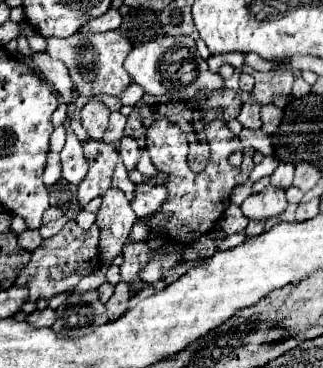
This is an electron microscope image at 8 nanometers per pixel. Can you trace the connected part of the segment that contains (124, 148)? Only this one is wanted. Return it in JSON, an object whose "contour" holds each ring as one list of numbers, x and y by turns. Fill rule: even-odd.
{"contour":[[128,136,122,138,120,158,122,158,122,162,124,162,124,166,126,166,128,172,136,170,136,164,138,164,138,160,140,160,140,146,138,146,138,142,132,140,132,138,128,138]]}

